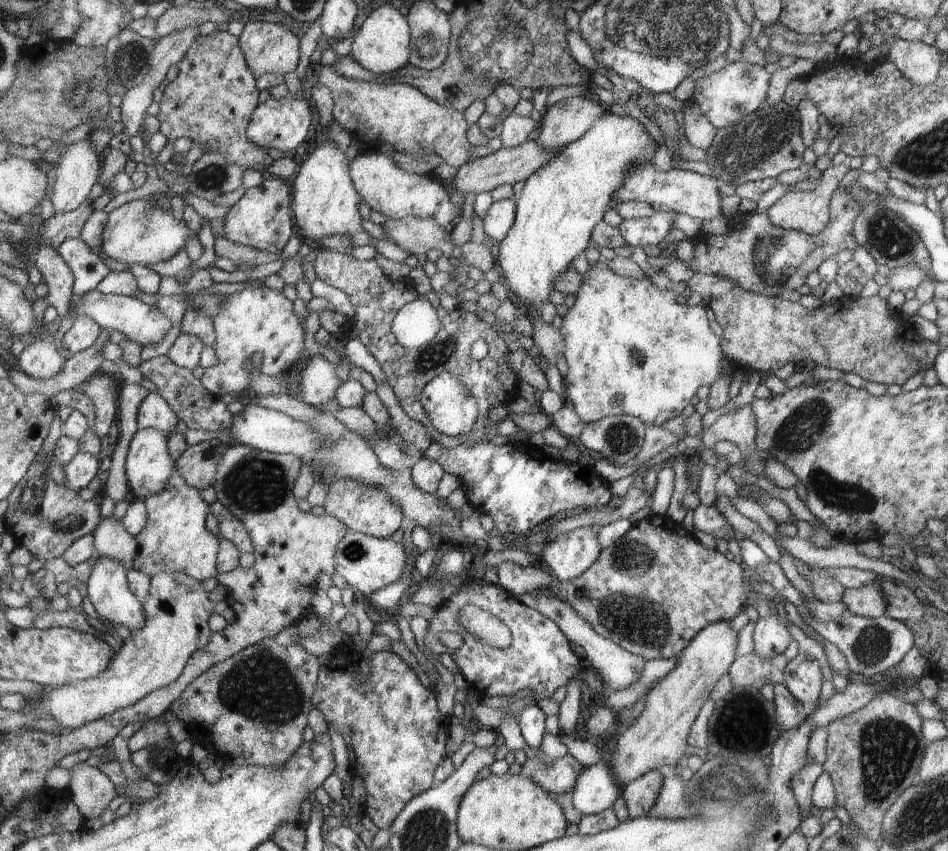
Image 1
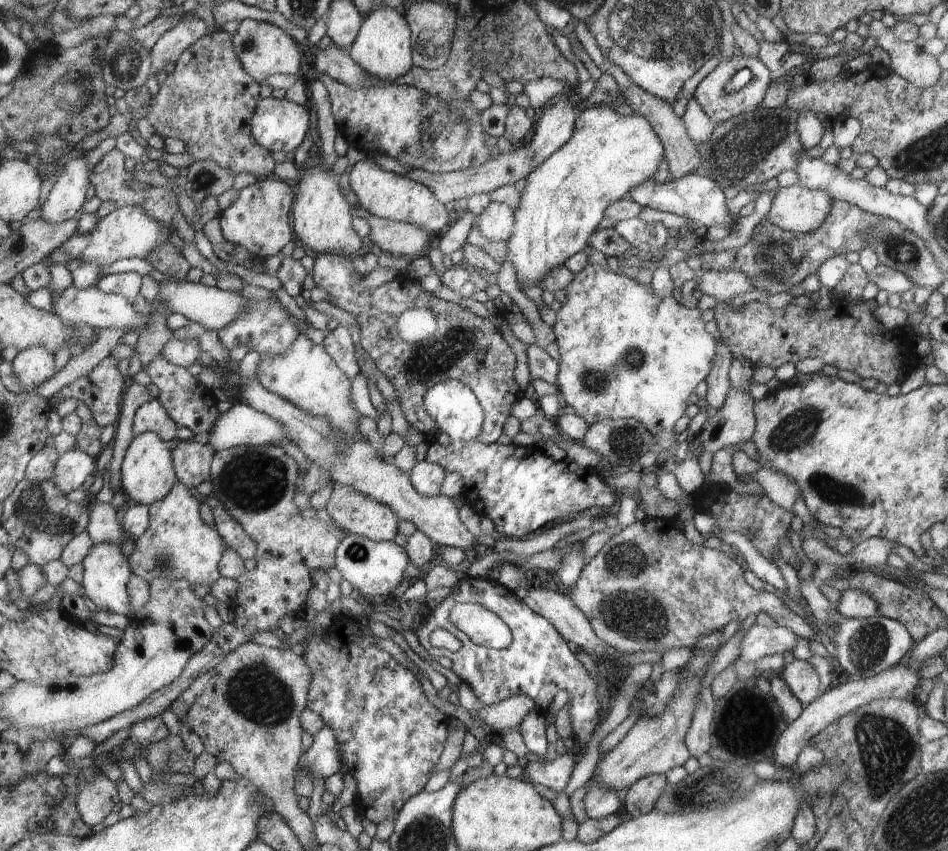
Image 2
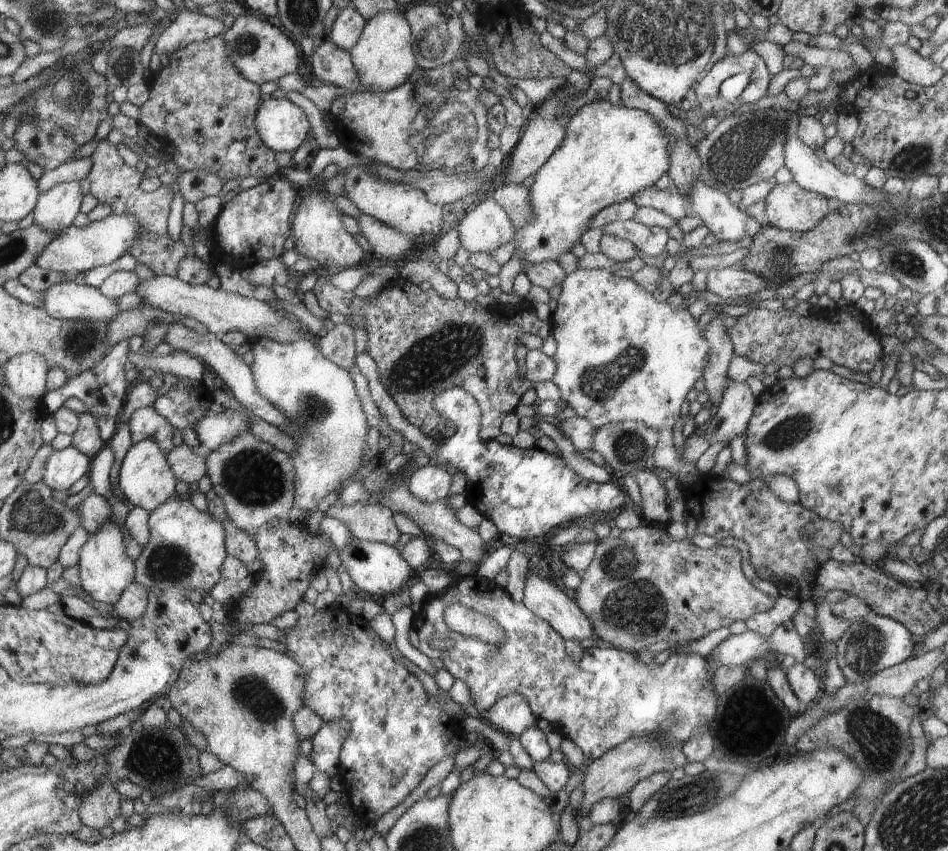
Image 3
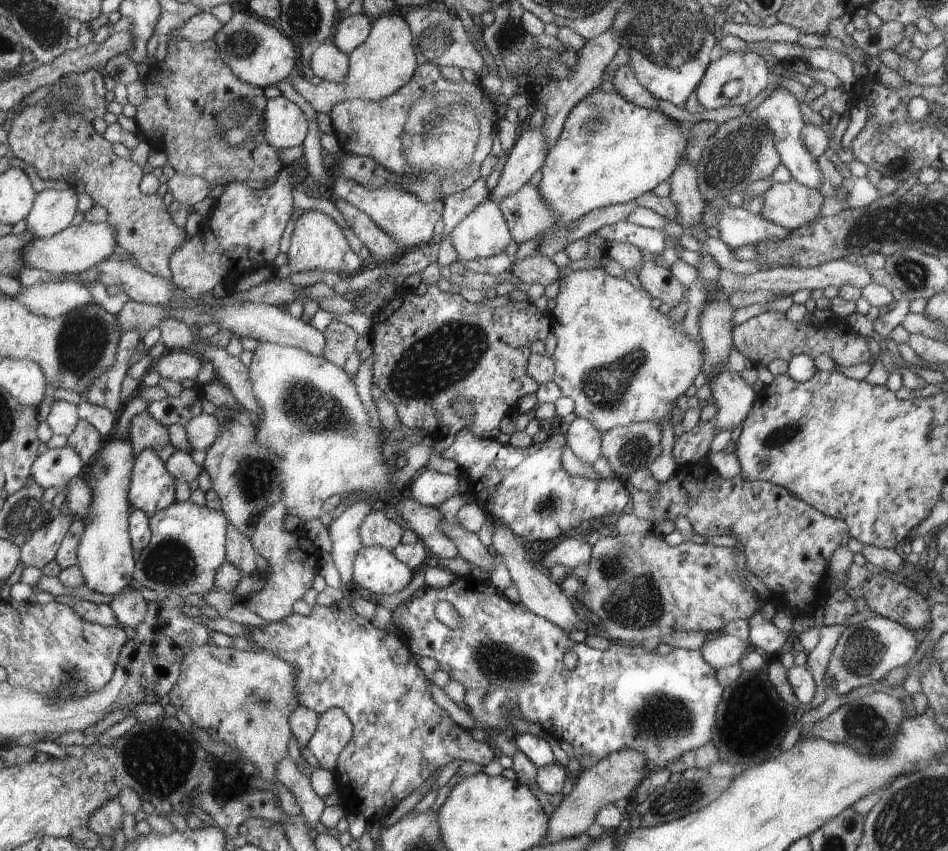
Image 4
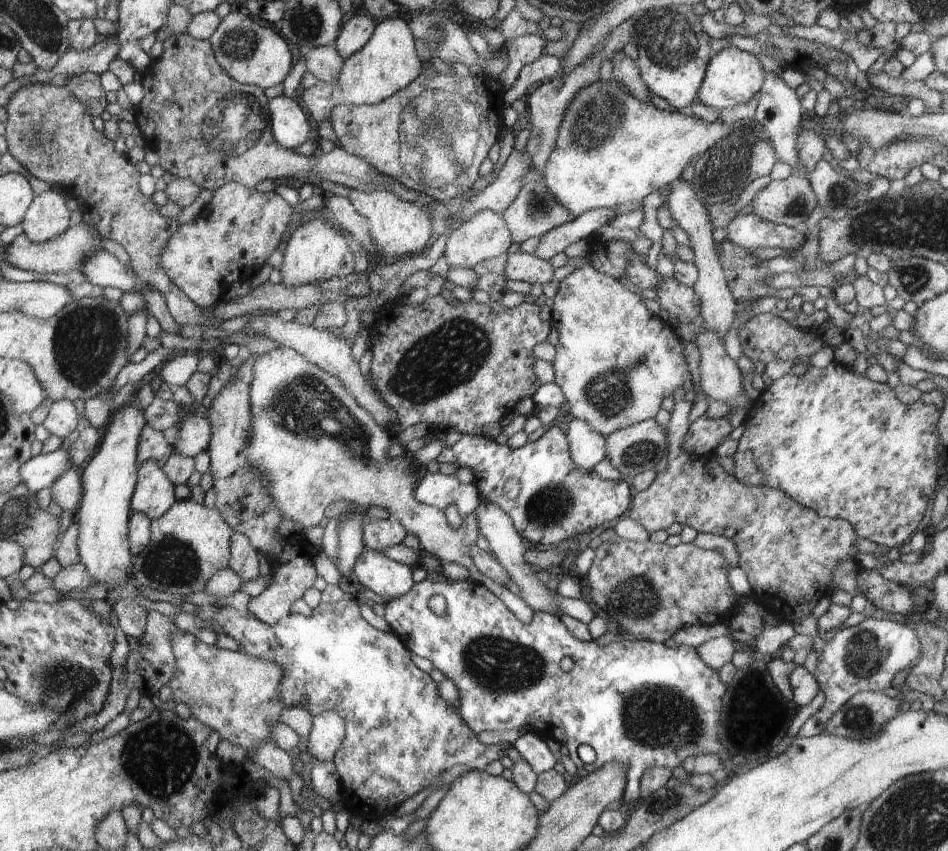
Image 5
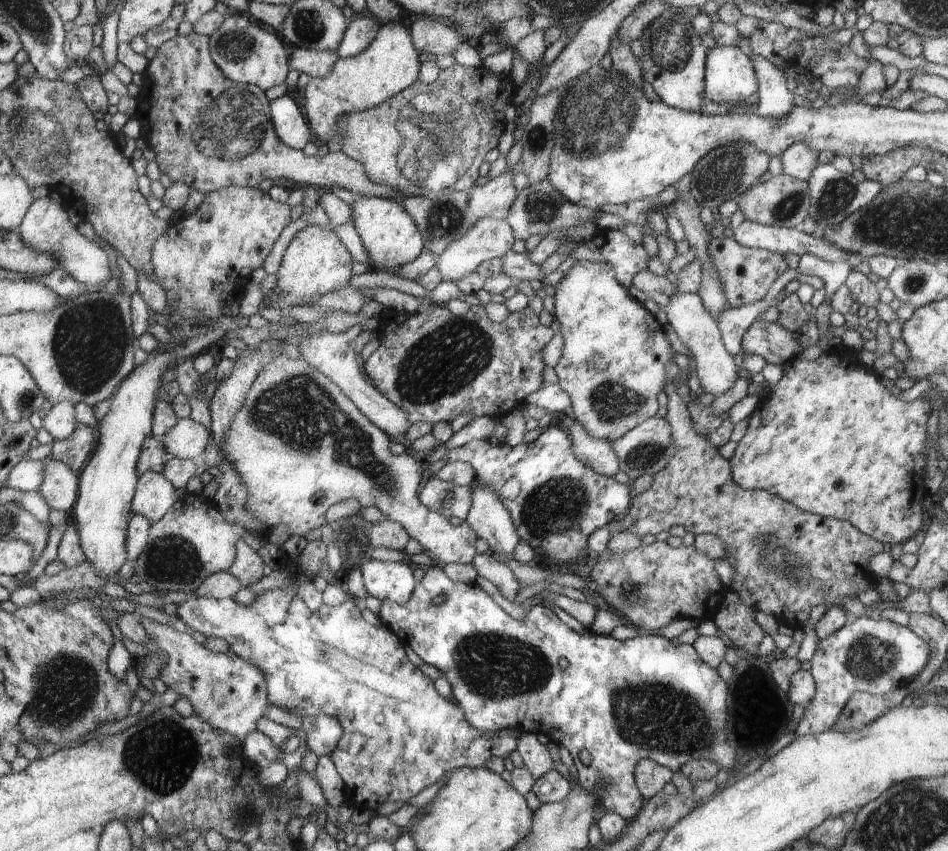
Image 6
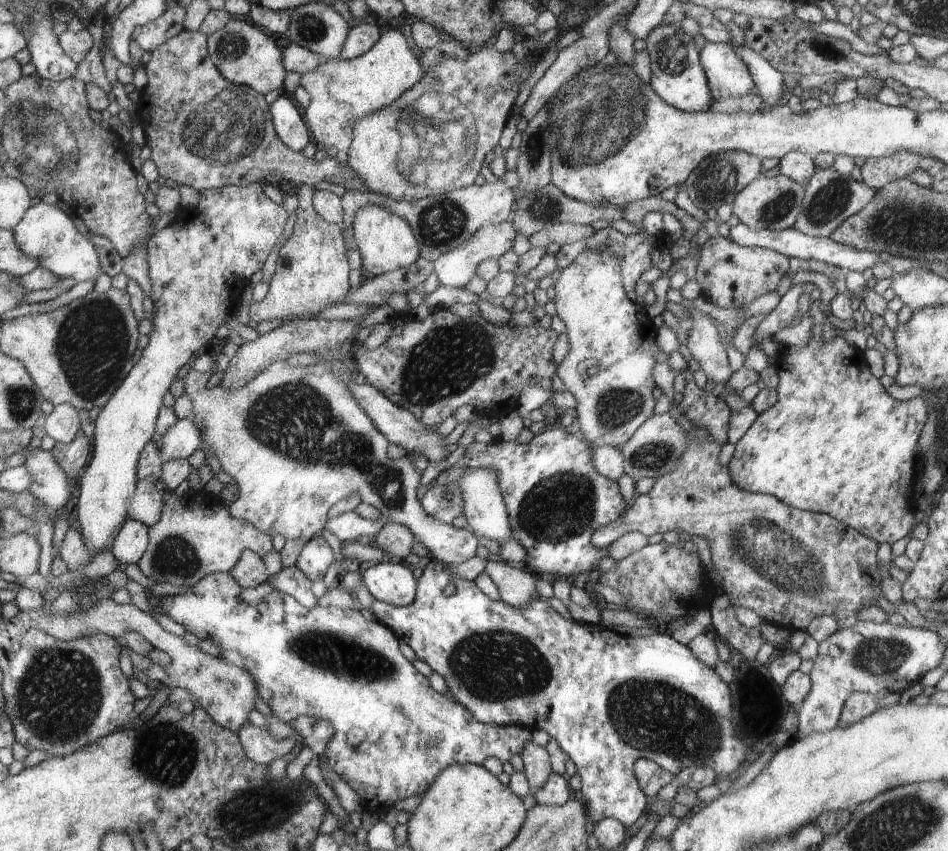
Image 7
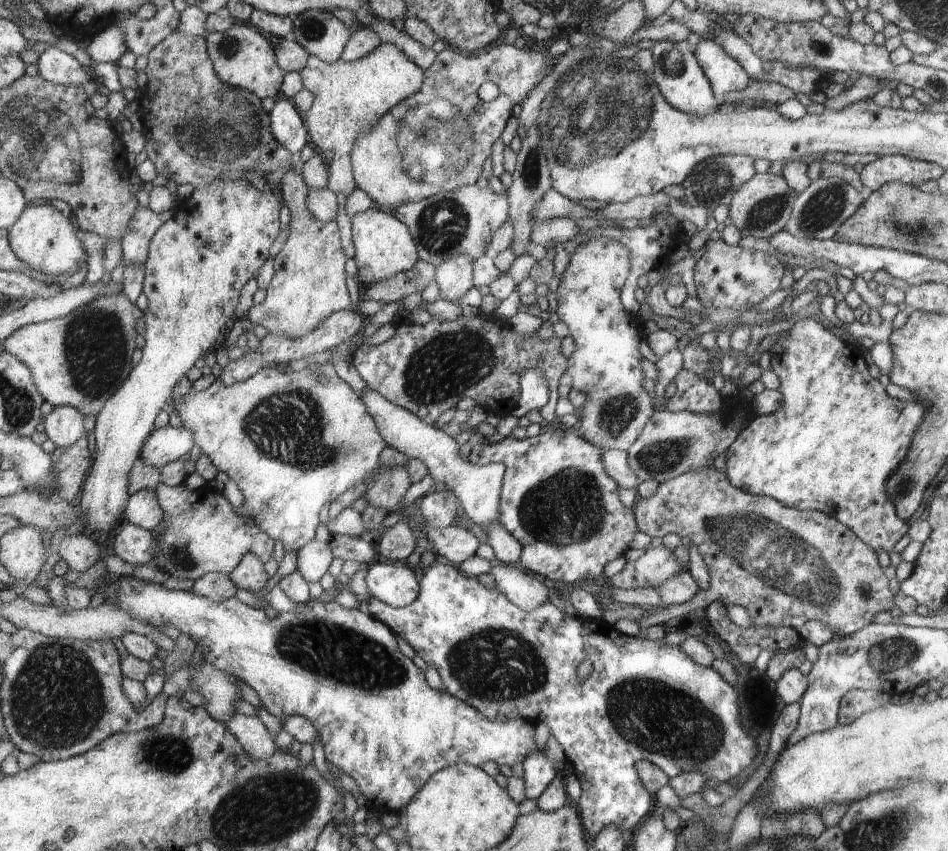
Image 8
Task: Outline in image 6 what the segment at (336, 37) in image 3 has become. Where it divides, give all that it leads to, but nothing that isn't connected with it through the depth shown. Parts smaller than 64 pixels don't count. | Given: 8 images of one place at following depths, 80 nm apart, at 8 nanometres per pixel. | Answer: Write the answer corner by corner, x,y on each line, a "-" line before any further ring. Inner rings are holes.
364,16
356,18
344,33
336,52
340,59
347,59
366,50
378,36
380,25
376,20

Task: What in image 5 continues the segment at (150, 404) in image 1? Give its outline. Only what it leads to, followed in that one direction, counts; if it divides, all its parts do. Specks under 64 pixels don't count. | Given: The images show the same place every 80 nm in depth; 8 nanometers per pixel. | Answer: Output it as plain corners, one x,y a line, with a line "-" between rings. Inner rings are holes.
150,425
145,426
141,433
138,450
139,467
146,461
156,461
158,466
163,467
173,452
173,446
168,433
154,430

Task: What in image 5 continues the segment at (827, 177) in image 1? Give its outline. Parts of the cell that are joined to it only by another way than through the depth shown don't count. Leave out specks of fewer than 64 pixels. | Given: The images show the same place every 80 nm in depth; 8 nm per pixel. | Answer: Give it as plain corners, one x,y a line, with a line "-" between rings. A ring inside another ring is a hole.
804,175
774,179
751,200
753,213
766,222
802,228
817,206
810,181

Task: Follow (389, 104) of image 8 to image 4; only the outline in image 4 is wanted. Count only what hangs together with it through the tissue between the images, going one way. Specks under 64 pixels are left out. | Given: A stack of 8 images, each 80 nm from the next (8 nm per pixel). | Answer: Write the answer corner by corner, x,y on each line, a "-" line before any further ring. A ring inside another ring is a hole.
392,13
382,15
371,22
371,34
358,49
349,54
345,79
338,83
314,85
302,76
293,76
294,88
312,104
316,114
329,114
341,102
362,99
379,102
408,85
415,77
419,64
412,46
412,31
406,20

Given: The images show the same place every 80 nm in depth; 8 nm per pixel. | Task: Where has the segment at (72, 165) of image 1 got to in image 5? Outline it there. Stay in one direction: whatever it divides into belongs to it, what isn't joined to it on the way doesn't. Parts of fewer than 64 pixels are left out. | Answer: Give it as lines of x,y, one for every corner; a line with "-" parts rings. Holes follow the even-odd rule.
42,192
31,202
21,222
23,233
33,243
50,241
68,230
70,210
64,192

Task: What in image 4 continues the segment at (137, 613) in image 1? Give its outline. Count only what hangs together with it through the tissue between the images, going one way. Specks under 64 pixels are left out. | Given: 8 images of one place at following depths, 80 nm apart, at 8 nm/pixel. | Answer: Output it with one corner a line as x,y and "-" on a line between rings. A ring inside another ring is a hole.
117,428
110,432
110,440
96,454
96,461
92,464
91,472
91,491
92,502
89,513
85,516
86,530
78,546
78,566
83,574
85,584
92,592
101,592
102,594
120,594
129,585
130,580
134,578
135,561
132,557
134,547
131,545
130,535
130,486
131,472
135,464
134,447
131,445
129,433
122,434

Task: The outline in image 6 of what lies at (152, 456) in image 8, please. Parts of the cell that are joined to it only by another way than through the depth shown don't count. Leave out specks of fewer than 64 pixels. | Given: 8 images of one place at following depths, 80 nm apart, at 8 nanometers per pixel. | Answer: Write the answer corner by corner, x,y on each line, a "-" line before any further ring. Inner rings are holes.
187,417
178,419
172,428
167,429
162,443
172,458
193,459
204,451
211,433
211,429

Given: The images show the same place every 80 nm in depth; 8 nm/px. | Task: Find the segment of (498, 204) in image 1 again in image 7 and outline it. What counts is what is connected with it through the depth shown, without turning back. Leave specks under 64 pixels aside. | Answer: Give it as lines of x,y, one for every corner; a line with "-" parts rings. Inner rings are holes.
510,219
500,224
489,224
475,233
475,236
466,241
463,245
457,246
454,250
443,254
434,262
434,273
439,278
439,284
450,286
450,288
462,288
466,286
474,275
476,275
477,266
486,259
502,256
505,252
512,249
514,237
517,230

